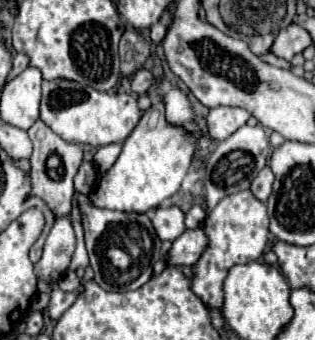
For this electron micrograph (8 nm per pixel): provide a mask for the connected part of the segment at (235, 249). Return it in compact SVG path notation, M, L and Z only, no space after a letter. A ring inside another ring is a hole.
M239 191L235 195L223 197L207 215L203 229L209 237L209 247L201 255L201 259L193 265L195 277L193 281L193 293L201 297L201 301L207 307L221 307L223 303L223 279L229 271L229 267L237 263L249 263L263 255L263 249L269 239L269 219L265 205L251 195L251 191Z

